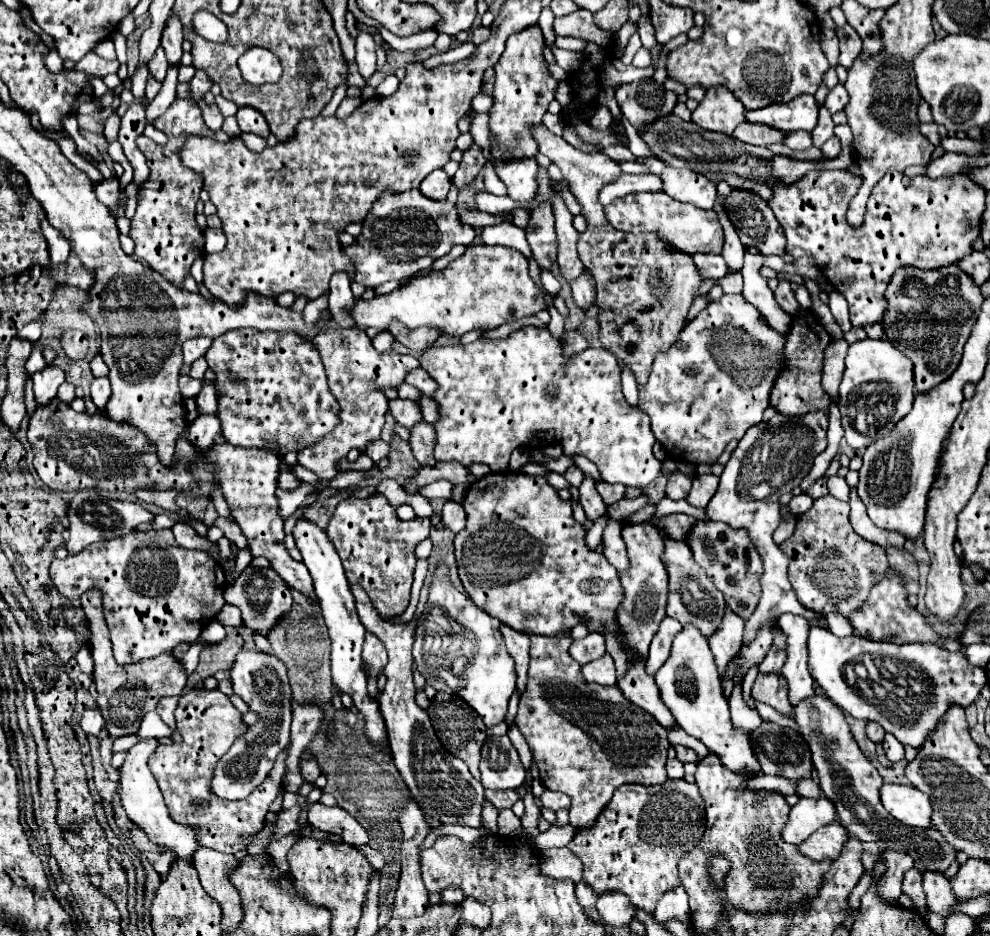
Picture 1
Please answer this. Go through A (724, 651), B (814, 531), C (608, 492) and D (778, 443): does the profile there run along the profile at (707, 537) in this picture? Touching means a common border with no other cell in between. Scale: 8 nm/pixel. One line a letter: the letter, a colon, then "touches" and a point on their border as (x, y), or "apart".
A: touches (735, 612)
B: apart
C: apart
D: touches (758, 554)

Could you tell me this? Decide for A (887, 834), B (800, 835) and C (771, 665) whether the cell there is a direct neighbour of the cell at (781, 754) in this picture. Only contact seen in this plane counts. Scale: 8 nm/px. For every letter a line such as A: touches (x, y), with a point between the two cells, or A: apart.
A: touches (812, 764)
B: touches (811, 797)
C: apart

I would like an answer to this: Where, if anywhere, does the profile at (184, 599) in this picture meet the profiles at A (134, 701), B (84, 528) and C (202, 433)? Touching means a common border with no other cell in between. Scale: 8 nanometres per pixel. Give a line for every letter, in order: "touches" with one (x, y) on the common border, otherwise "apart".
A: touches (110, 633)
B: touches (100, 541)
C: apart

